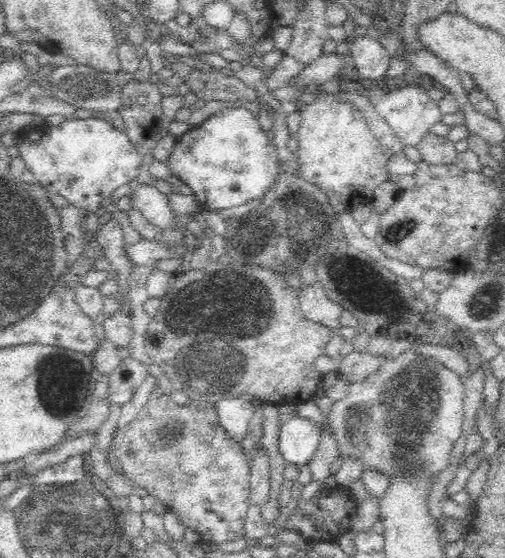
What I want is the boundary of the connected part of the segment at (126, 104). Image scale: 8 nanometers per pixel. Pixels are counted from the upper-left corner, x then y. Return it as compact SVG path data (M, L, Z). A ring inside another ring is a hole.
M130 80L120 88L118 112L124 122L124 132L134 144L154 138L166 124L162 110L162 94L156 80L138 82Z

